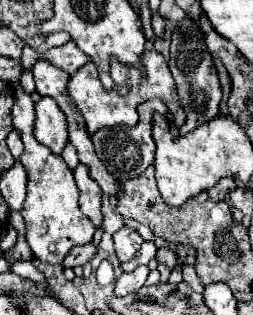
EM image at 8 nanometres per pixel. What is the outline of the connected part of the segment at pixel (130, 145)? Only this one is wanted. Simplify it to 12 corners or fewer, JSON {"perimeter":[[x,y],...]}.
{"perimeter":[[137,106],[139,124],[99,128],[91,142],[113,178],[129,180],[153,164],[153,112]]}

